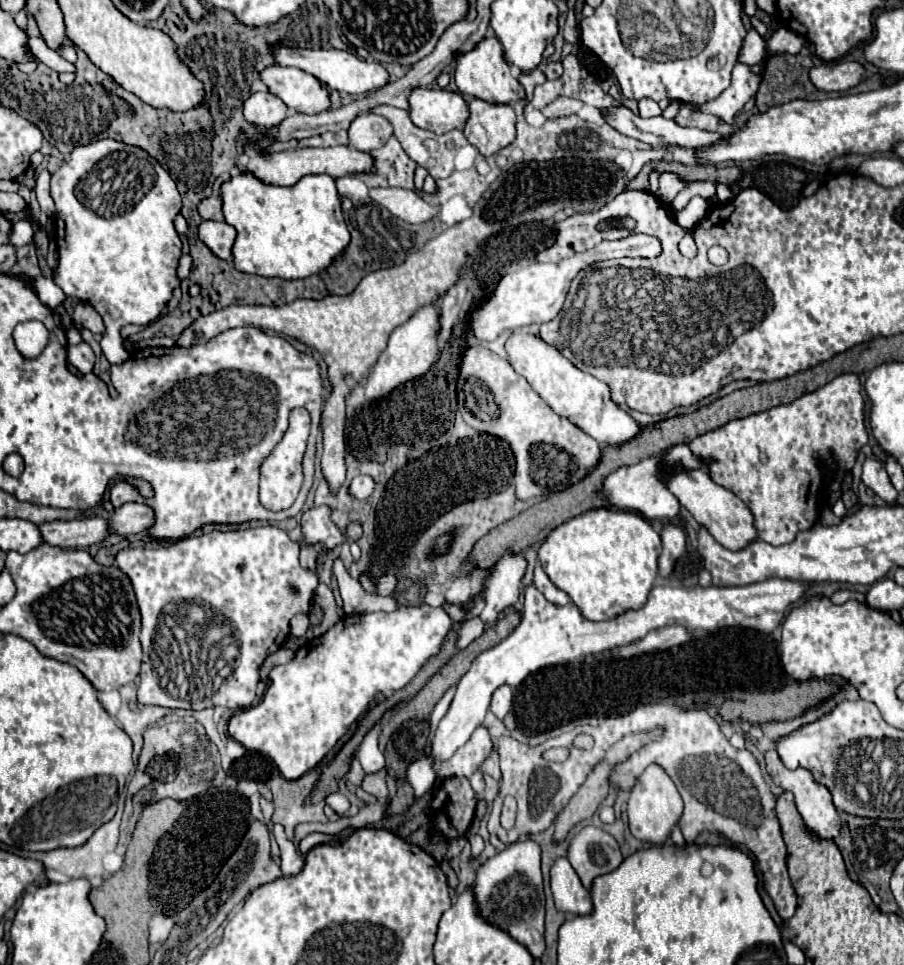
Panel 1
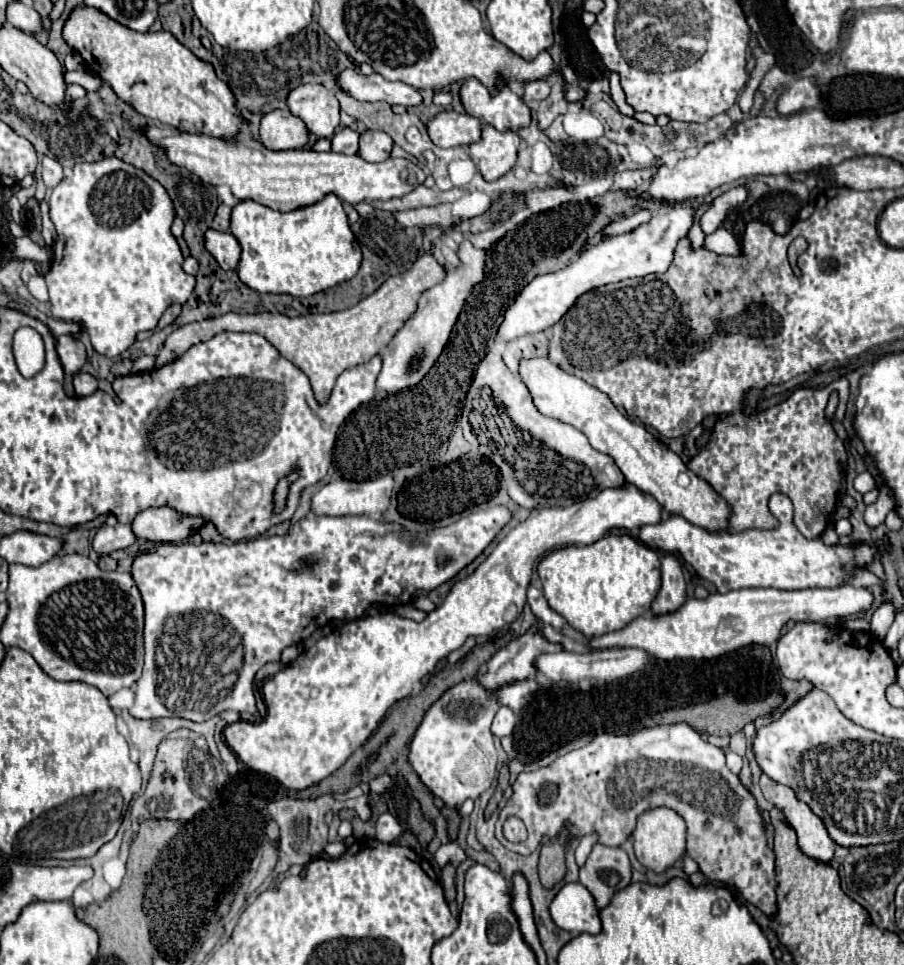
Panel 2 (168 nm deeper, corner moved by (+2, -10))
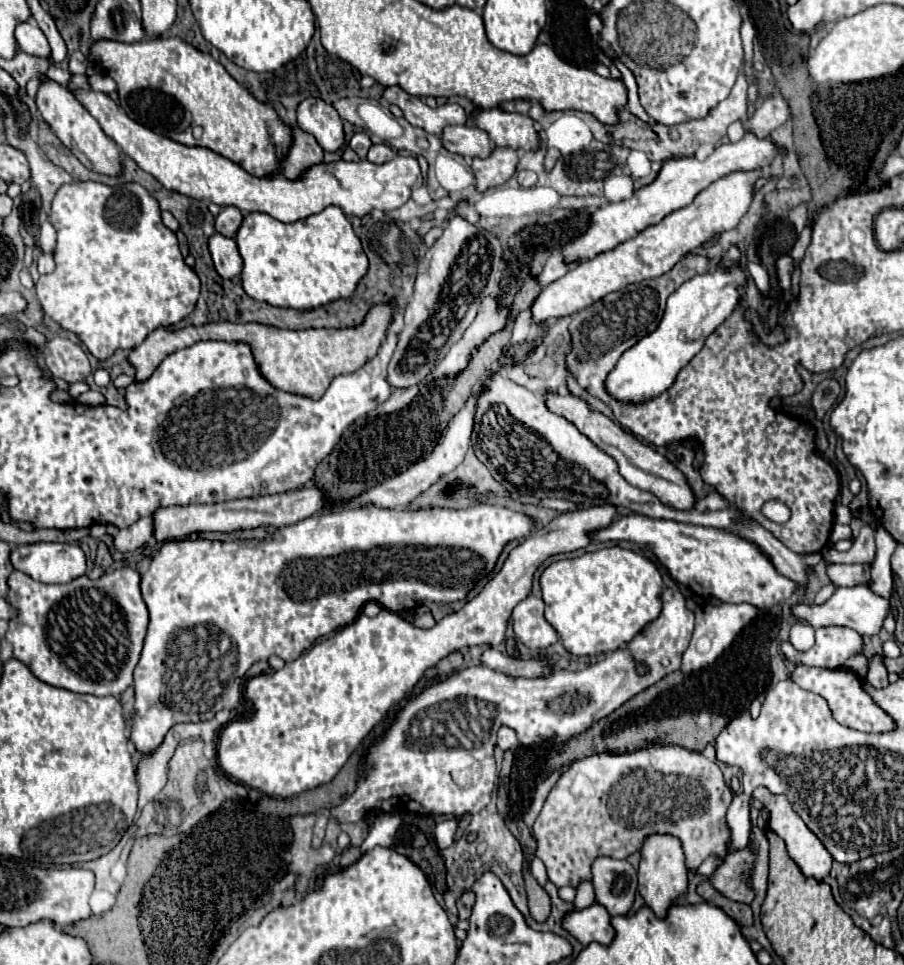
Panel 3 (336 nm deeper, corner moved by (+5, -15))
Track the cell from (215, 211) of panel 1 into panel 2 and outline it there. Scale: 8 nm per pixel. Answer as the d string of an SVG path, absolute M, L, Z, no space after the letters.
M219 204L211 228L219 230L219 232L227 232L229 230L229 214L231 214L231 208L227 208L225 204Z

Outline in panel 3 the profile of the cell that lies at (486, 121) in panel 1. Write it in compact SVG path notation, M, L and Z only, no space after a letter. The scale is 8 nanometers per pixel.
M496 147L490 157L472 161L472 171L476 177L476 189L486 191L490 187L504 185L516 171L518 155L510 147Z

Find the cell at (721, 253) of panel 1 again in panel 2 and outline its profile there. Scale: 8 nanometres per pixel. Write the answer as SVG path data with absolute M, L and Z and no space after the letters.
M717 228L705 238L705 248L715 254L739 254L739 244L727 228Z

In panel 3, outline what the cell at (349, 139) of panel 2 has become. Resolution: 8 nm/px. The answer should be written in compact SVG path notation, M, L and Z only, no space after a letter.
M366 131L354 133L354 137L350 141L350 147L360 155L360 159L366 159L366 153L368 153L370 145L372 145L372 139L370 139L370 135Z

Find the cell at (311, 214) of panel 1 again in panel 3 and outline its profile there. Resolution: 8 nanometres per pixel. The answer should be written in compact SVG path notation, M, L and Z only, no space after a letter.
M326 207L322 213L310 215L304 221L294 223L282 223L266 213L250 213L244 217L244 223L238 229L236 243L240 249L240 255L244 259L242 269L242 287L244 291L260 301L274 307L290 307L298 311L312 311L324 305L330 305L338 299L348 299L356 291L358 281L368 271L368 257L362 249L360 239L352 231L350 221L342 213L340 207Z

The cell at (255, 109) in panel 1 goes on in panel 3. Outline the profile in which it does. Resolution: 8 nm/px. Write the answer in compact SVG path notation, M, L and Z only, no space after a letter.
M294 127L294 145L284 159L280 173L286 179L298 179L298 175L302 175L302 171L306 171L306 167L314 167L314 165L322 163L322 159L324 159L324 151L316 143L316 139L308 133L304 133L302 129Z

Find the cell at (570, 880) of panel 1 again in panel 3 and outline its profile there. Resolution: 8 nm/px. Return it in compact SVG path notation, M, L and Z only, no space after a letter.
M594 903L592 907L584 911L572 911L564 919L564 927L586 947L588 943L600 943L600 945L610 945L614 939L614 927L610 925L610 915L608 911Z

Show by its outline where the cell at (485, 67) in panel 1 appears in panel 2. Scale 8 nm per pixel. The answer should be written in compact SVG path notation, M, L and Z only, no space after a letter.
M467 78L461 84L459 96L467 114L495 126L497 130L519 130L531 122L529 106L507 82L497 82L497 92L491 94L491 90L477 82L477 78Z

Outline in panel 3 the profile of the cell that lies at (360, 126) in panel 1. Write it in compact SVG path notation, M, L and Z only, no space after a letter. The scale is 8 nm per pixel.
M376 143L376 145L372 145L370 151L368 151L368 161L370 161L370 163L386 163L386 161L390 161L390 159L394 159L394 157L396 157L396 153L394 153L392 147L386 145L386 143Z

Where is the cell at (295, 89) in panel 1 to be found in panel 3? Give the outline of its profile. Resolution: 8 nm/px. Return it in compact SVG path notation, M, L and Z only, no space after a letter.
M310 97L310 99L302 101L296 111L298 111L298 127L302 131L314 135L318 145L324 151L336 153L342 149L342 145L344 145L342 119L330 103Z

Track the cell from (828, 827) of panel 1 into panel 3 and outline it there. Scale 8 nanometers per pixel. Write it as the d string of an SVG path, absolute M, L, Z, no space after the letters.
M756 787L754 793L752 793L752 797L758 799L770 811L768 827L786 843L788 853L794 859L794 863L798 865L798 869L806 877L814 877L816 881L822 881L830 873L830 869L832 869L832 855L826 851L826 847L820 843L820 839L804 825L804 821L794 813L794 809L788 803L788 799L784 795L772 795L766 787Z

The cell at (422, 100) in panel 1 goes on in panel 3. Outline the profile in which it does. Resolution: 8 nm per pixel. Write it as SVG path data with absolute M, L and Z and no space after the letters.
M470 125L446 127L442 133L442 143L450 153L460 153L464 157L486 157L494 149L486 131Z

